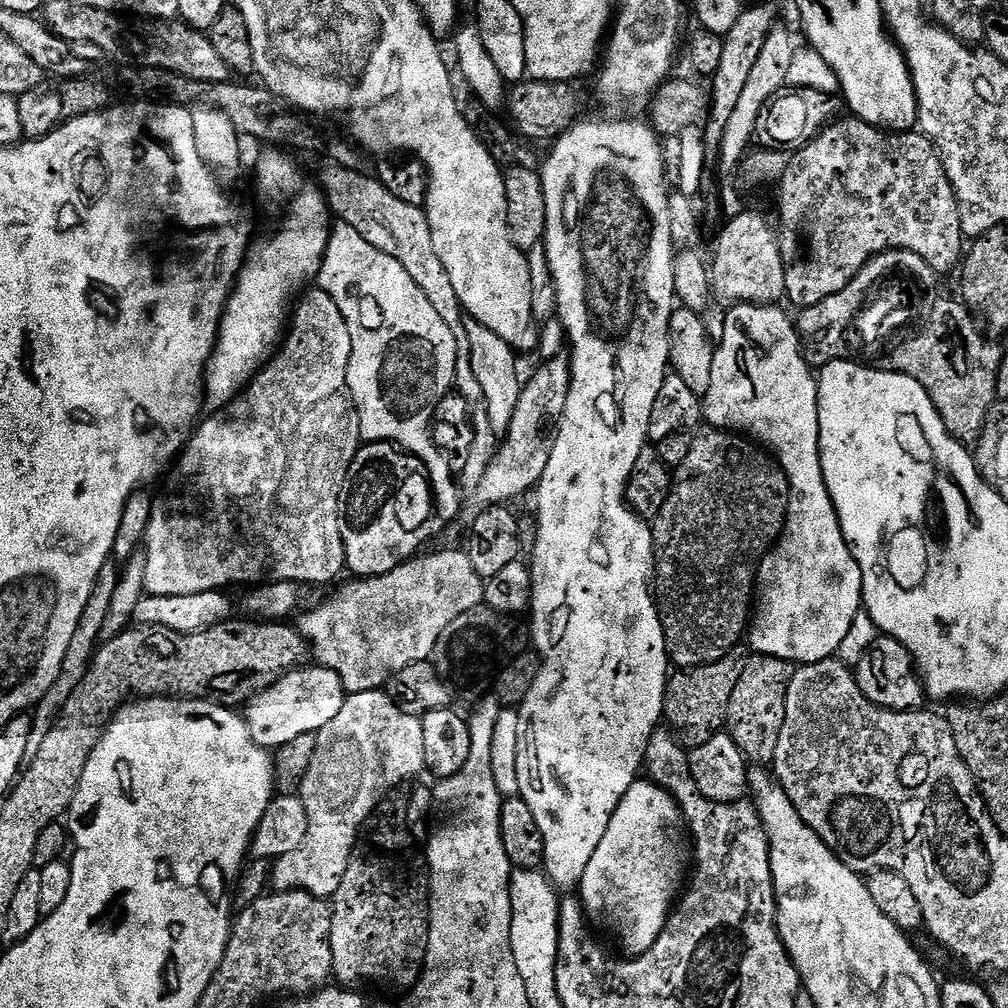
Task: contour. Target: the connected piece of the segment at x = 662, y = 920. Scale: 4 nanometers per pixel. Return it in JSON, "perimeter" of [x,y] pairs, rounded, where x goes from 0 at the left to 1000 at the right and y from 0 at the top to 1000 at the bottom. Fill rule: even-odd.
{"perimeter":[[[633,772],[613,796],[605,819],[601,819],[601,827],[577,867],[573,892],[582,912],[604,921],[623,943],[620,945],[630,950],[644,944],[659,926],[684,865],[685,833],[676,801],[662,783]]]}

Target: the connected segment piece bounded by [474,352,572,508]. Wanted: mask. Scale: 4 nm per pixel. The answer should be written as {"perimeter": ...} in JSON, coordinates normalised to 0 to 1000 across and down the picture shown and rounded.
{"perimeter":[[[559,349],[534,363],[525,377],[519,380],[500,436],[495,439],[479,472],[475,474],[470,496],[477,503],[498,502],[522,487],[525,489],[536,479],[541,469],[548,445],[547,433],[560,410],[562,395],[564,393],[566,354]]]}

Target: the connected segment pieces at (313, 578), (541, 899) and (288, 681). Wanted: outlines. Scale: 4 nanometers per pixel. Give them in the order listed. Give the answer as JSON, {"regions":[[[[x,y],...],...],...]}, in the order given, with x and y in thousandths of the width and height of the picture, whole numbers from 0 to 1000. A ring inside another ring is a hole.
{"regions":[[[[306,288],[301,291],[297,295],[296,301],[293,303],[292,309],[288,313],[288,328],[285,330],[284,336],[281,338],[280,344],[277,346],[277,349],[274,352],[271,352],[269,356],[267,356],[266,360],[262,362],[261,365],[258,366],[257,369],[254,370],[250,375],[249,381],[246,382],[245,385],[242,386],[241,389],[238,390],[237,393],[234,394],[233,397],[228,398],[225,403],[218,406],[217,409],[209,410],[205,415],[206,418],[203,419],[202,422],[195,424],[193,428],[191,428],[181,451],[178,453],[177,459],[174,461],[173,467],[170,469],[171,477],[167,480],[167,485],[164,486],[163,489],[160,490],[159,496],[157,495],[152,499],[151,502],[151,512],[148,515],[147,525],[145,525],[143,530],[143,536],[141,539],[141,551],[143,553],[143,585],[146,590],[149,591],[157,591],[157,590],[187,590],[187,589],[196,589],[197,587],[204,586],[215,586],[222,585],[226,582],[225,579],[248,579],[247,581],[257,580],[259,577],[266,576],[289,576],[291,579],[295,579],[297,581],[304,581],[304,579],[325,579],[329,574],[332,573],[333,570],[336,569],[337,566],[341,563],[341,556],[343,557],[343,547],[341,545],[341,535],[340,531],[335,530],[333,528],[329,528],[329,524],[325,521],[325,516],[321,512],[317,512],[313,516],[313,520],[306,521],[306,516],[301,512],[300,509],[297,508],[296,505],[301,502],[305,496],[310,496],[313,492],[313,488],[318,488],[321,492],[329,492],[332,493],[334,489],[338,487],[338,481],[341,479],[342,469],[340,467],[337,468],[333,464],[325,464],[328,460],[338,460],[338,462],[344,461],[346,457],[349,455],[351,451],[351,441],[349,442],[349,433],[351,437],[351,421],[347,416],[347,394],[344,390],[345,388],[345,360],[347,359],[347,347],[349,344],[347,343],[347,327],[343,327],[343,319],[339,315],[339,312],[336,311],[335,304],[332,303],[330,296],[327,296],[327,292],[323,292],[322,290],[316,288]],[[313,464],[325,464],[321,469],[318,470],[317,476],[313,473]]],[[[509,862],[506,883],[507,945],[526,989],[551,983],[553,935],[555,933],[555,888],[535,862]]],[[[299,661],[283,668],[278,674],[250,691],[240,709],[246,716],[250,735],[260,743],[275,744],[284,737],[292,737],[302,730],[317,726],[323,716],[339,704],[343,693],[340,677],[335,669],[325,663]]]]}

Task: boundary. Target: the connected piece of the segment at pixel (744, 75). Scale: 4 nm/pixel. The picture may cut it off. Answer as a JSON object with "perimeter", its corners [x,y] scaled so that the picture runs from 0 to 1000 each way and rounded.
{"perimeter":[[[750,4],[747,8],[739,7],[734,17],[722,33],[718,34],[716,46],[716,58],[713,59],[711,71],[704,76],[704,106],[700,116],[698,127],[698,143],[701,150],[706,153],[713,152],[714,142],[717,139],[717,130],[728,110],[728,105],[743,80],[744,72],[752,61],[756,46],[760,42],[761,35],[771,23],[770,8],[766,4]]]}

